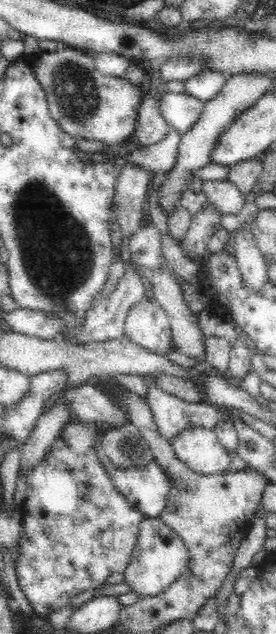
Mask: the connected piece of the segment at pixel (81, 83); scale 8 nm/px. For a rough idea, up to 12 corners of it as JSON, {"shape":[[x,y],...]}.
{"shape":[[61,46],[26,58],[50,115],[106,148],[135,131],[140,86]]}

